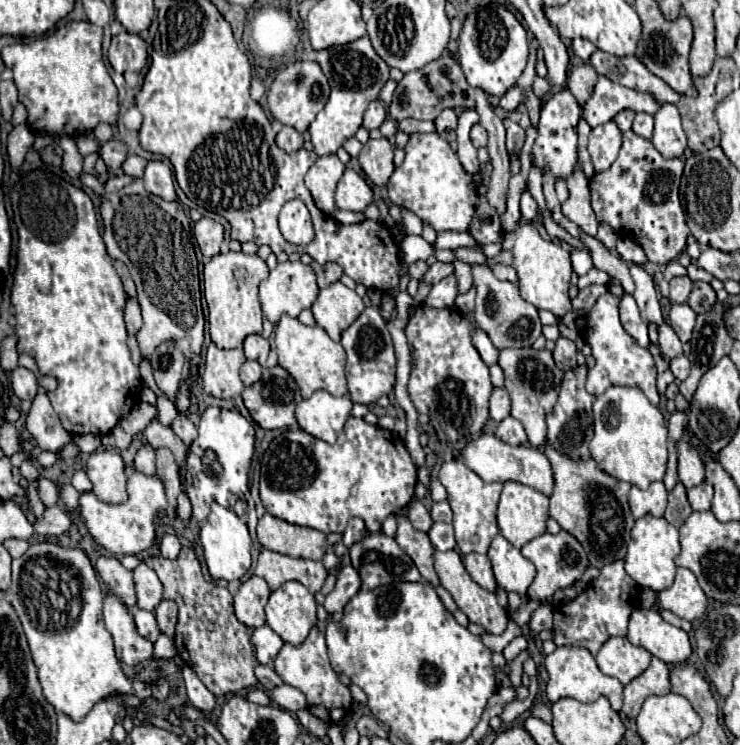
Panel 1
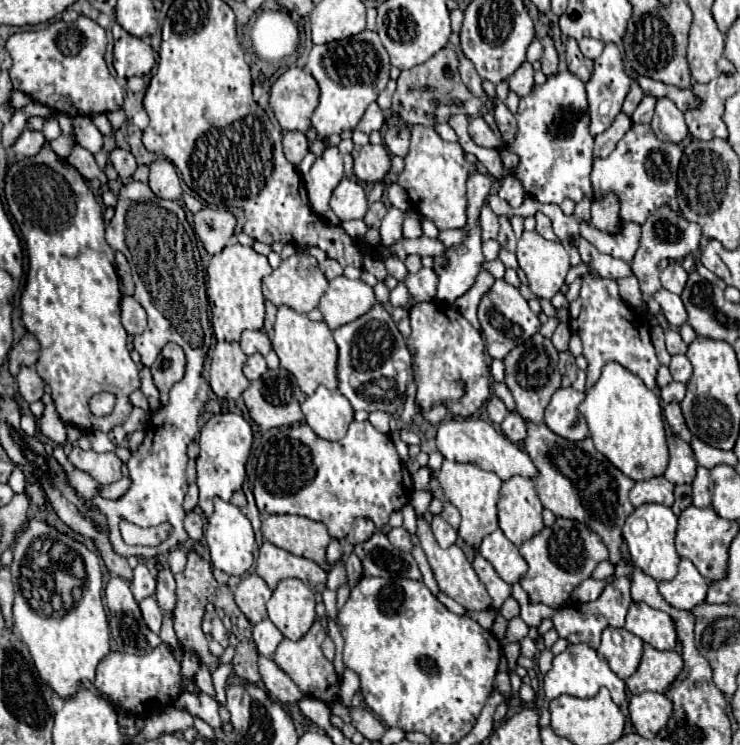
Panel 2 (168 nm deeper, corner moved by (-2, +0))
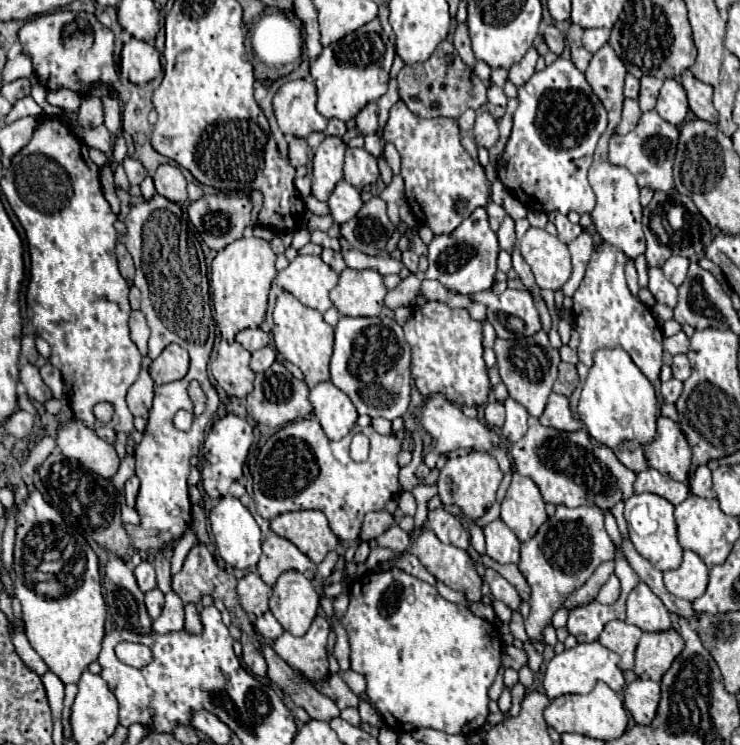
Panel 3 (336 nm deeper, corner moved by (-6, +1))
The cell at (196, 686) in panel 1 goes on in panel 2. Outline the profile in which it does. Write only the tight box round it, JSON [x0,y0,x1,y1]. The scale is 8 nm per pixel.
[179,694,221,728]

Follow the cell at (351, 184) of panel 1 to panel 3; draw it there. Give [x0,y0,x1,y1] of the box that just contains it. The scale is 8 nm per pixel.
[327,181,363,223]

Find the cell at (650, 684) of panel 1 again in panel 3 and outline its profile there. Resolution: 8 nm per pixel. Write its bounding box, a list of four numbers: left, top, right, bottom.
[635,629,683,681]

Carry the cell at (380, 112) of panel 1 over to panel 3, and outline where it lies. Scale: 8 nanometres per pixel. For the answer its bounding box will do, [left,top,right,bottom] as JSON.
[355,103,379,135]

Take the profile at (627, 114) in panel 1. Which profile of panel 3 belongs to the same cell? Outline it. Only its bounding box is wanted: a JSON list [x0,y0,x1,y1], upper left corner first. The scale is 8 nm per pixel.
[625,75,639,99]

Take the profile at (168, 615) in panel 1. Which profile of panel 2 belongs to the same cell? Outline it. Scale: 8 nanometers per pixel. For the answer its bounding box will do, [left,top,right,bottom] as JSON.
[155,566,175,614]

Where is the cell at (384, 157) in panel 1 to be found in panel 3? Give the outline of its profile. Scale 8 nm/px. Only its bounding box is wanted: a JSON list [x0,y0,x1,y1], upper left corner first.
[345,149,379,189]

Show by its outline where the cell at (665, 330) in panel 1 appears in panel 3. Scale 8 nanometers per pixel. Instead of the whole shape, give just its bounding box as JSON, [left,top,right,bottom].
[665,331,689,355]

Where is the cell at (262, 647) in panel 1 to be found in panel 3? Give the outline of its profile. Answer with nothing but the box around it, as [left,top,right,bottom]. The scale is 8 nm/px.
[255,611,283,643]

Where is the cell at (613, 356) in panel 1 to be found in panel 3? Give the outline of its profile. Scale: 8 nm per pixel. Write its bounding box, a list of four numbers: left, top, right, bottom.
[573,243,663,383]

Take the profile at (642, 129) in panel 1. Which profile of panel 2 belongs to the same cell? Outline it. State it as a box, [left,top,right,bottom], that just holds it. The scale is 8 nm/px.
[631,94,655,124]

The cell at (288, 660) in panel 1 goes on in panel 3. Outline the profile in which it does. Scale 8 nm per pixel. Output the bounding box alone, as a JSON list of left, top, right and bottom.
[275,615,331,683]

